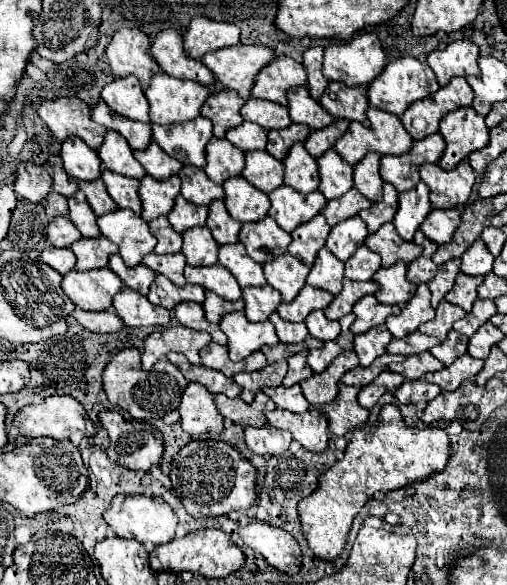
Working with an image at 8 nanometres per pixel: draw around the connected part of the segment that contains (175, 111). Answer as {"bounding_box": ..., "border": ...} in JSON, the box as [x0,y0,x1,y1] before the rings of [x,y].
{"bounding_box":[145,73,209,125],"border":[[[157,73],[145,91],[151,105],[151,123],[175,125],[199,117],[209,89],[187,79],[175,79],[167,73]]]}

